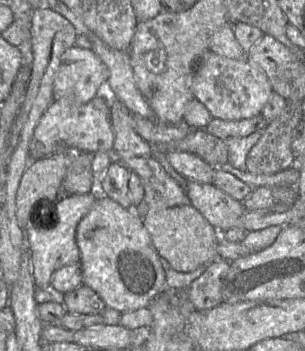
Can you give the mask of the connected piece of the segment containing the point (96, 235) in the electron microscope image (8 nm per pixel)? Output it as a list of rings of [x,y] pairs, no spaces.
[[[94,193],[97,200],[76,228],[83,284],[94,290],[108,308],[130,312],[149,307],[166,288],[164,269],[142,218],[111,198]]]

